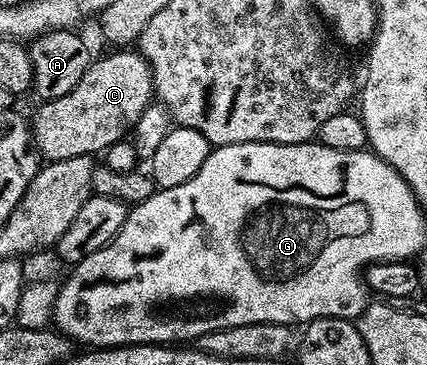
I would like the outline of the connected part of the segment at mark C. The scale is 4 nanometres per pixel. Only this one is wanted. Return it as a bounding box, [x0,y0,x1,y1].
[31,51,153,162]

